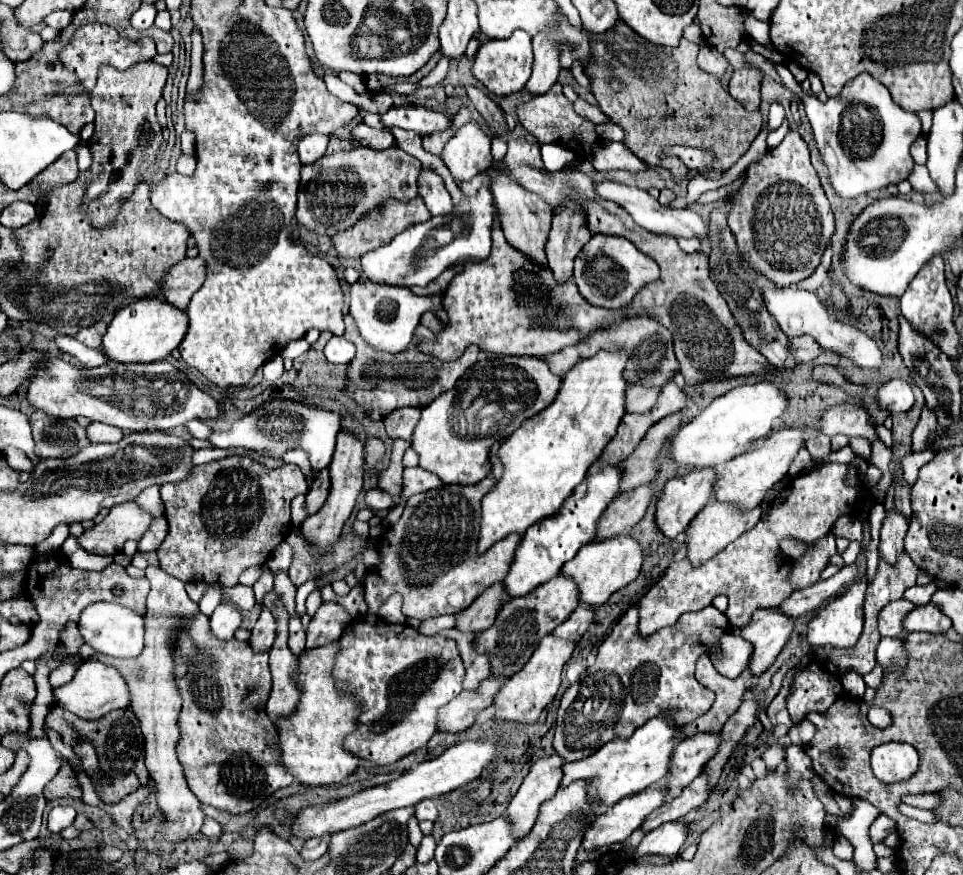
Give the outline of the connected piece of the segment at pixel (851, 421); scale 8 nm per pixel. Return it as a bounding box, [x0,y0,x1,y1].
[821,404,875,440]

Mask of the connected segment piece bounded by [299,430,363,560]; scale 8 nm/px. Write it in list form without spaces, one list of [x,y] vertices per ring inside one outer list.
[[[341,430],[337,436],[337,448],[333,454],[333,462],[329,464],[329,476],[331,476],[331,488],[329,488],[329,496],[327,502],[323,504],[323,508],[313,514],[307,516],[305,522],[299,526],[299,532],[307,544],[309,554],[319,560],[321,556],[325,556],[327,552],[331,552],[343,532],[345,522],[349,520],[349,516],[355,510],[357,504],[357,496],[363,490],[363,474],[361,474],[361,458],[363,458],[363,442],[357,434],[349,432],[349,430]]]

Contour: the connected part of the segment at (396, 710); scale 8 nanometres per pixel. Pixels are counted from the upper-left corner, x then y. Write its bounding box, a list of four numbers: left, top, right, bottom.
[335,616,465,766]

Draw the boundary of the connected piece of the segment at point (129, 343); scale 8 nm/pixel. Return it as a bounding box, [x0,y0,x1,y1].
[101,300,187,364]

